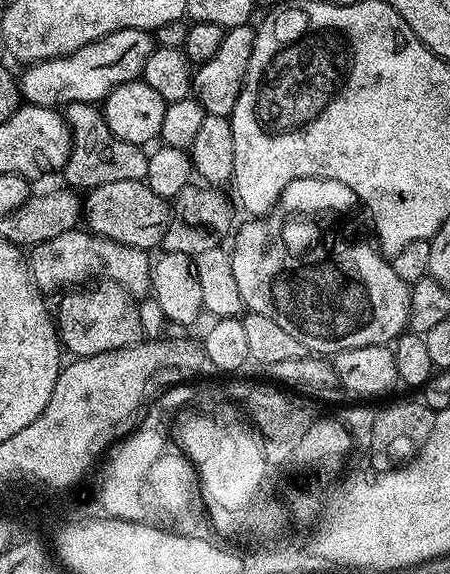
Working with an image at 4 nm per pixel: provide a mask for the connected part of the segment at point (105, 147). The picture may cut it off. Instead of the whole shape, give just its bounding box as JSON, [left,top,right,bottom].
[61,103,148,189]

